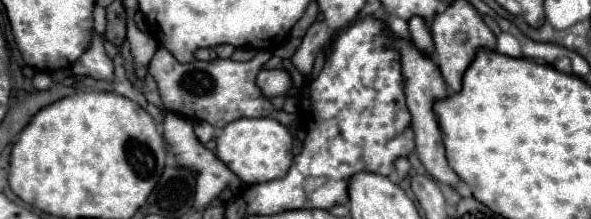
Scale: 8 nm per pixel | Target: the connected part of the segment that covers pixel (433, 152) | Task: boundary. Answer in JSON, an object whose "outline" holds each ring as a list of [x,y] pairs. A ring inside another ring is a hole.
{"outline":[[[398,39],[396,43],[392,43],[394,49],[400,51],[402,55],[402,73],[406,79],[406,99],[408,99],[408,109],[412,113],[412,129],[416,135],[416,151],[418,157],[422,161],[422,165],[426,167],[426,171],[430,173],[430,177],[434,177],[436,181],[456,187],[460,183],[460,177],[450,169],[446,155],[444,155],[444,143],[442,143],[442,133],[438,127],[438,119],[434,115],[434,103],[438,99],[446,99],[448,95],[448,87],[438,71],[438,67],[434,65],[434,61],[426,55],[422,55],[410,41],[406,39]]]}

